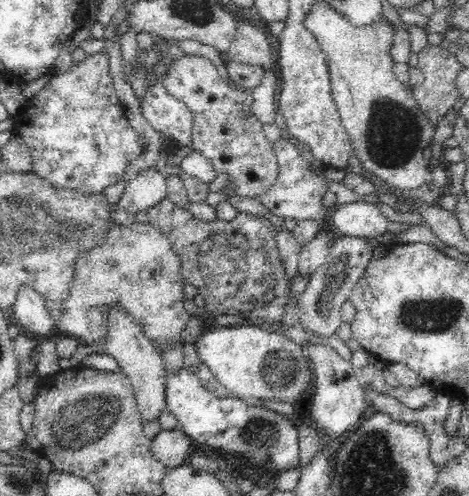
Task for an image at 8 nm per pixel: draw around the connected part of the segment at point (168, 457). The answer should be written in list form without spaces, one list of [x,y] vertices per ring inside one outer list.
[[[179,428],[176,430],[160,430],[151,440],[151,451],[164,467],[178,468],[194,451],[191,438]]]

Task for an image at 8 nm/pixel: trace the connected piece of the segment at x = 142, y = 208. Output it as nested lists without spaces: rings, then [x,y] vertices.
[[[153,166],[141,170],[135,178],[129,180],[118,204],[113,205],[113,208],[119,208],[132,214],[147,212],[166,196],[166,178]]]

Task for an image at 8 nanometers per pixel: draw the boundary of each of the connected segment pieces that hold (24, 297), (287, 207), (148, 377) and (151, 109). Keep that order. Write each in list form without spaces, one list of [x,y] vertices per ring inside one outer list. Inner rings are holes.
[[[20,286],[14,304],[14,316],[28,334],[37,334],[42,339],[56,336],[55,322],[46,307],[46,300],[30,286]]]
[[[281,136],[274,144],[273,148],[276,152],[278,163],[278,176],[265,190],[265,193],[256,195],[254,200],[258,200],[260,204],[264,204],[272,214],[280,216],[285,220],[295,220],[296,223],[301,221],[316,221],[321,226],[328,224],[328,216],[331,209],[322,203],[322,199],[329,192],[328,182],[326,178],[320,174],[316,174],[310,162],[304,160],[297,145],[290,143],[289,139]]]
[[[118,307],[107,309],[106,338],[104,339],[106,339],[106,342],[102,342],[102,344],[92,344],[92,346],[80,344],[71,358],[64,360],[62,365],[65,368],[76,368],[80,366],[84,356],[92,353],[112,356],[130,380],[134,389],[136,404],[143,420],[148,422],[158,421],[160,416],[167,411],[165,391],[167,369],[162,354],[153,347],[150,339],[142,332],[137,322],[134,322],[134,319],[126,311],[122,311]]]
[[[163,76],[155,84],[149,84],[146,80],[146,89],[149,90],[141,100],[142,113],[156,131],[174,137],[181,146],[189,146],[193,138],[192,111],[186,103],[168,94],[163,85]]]

